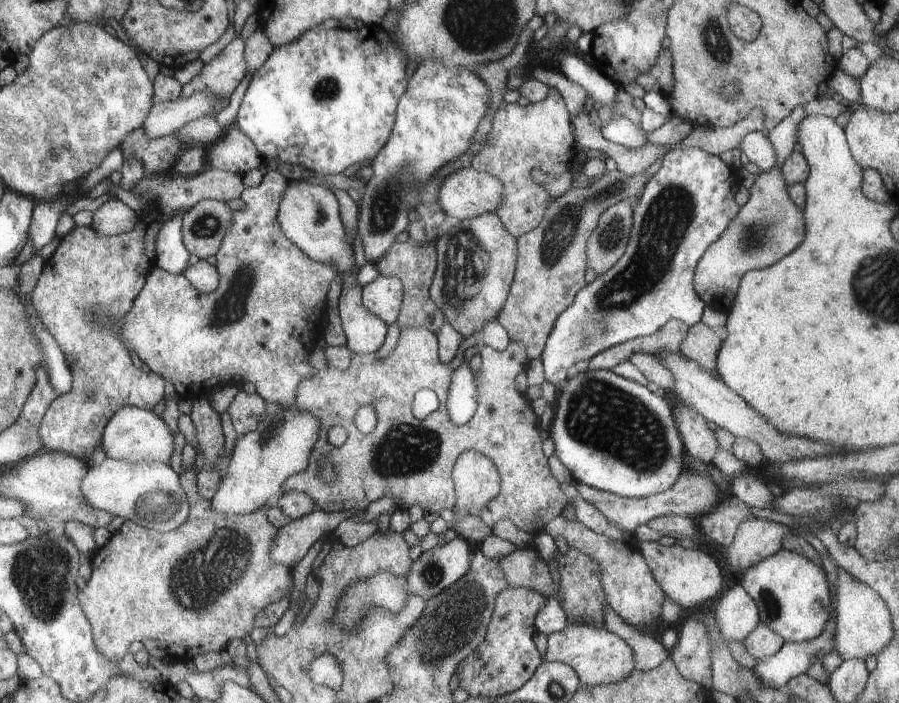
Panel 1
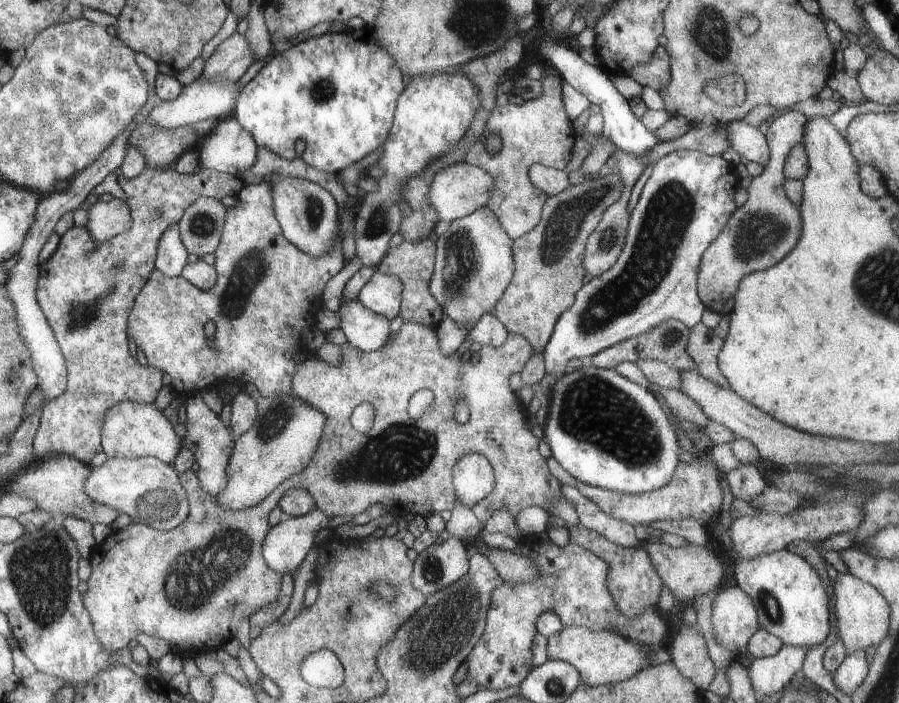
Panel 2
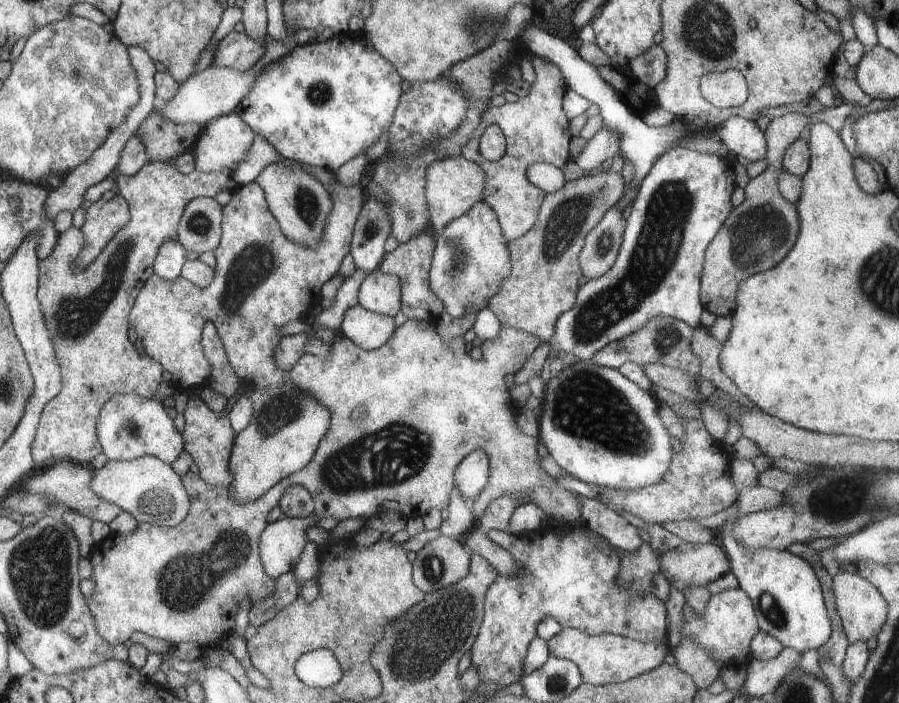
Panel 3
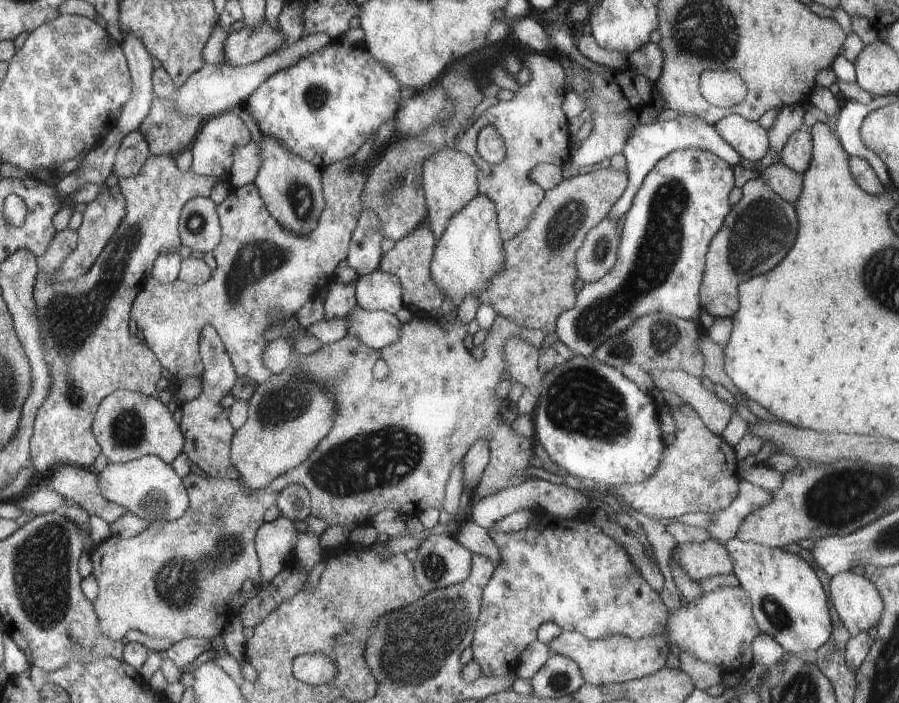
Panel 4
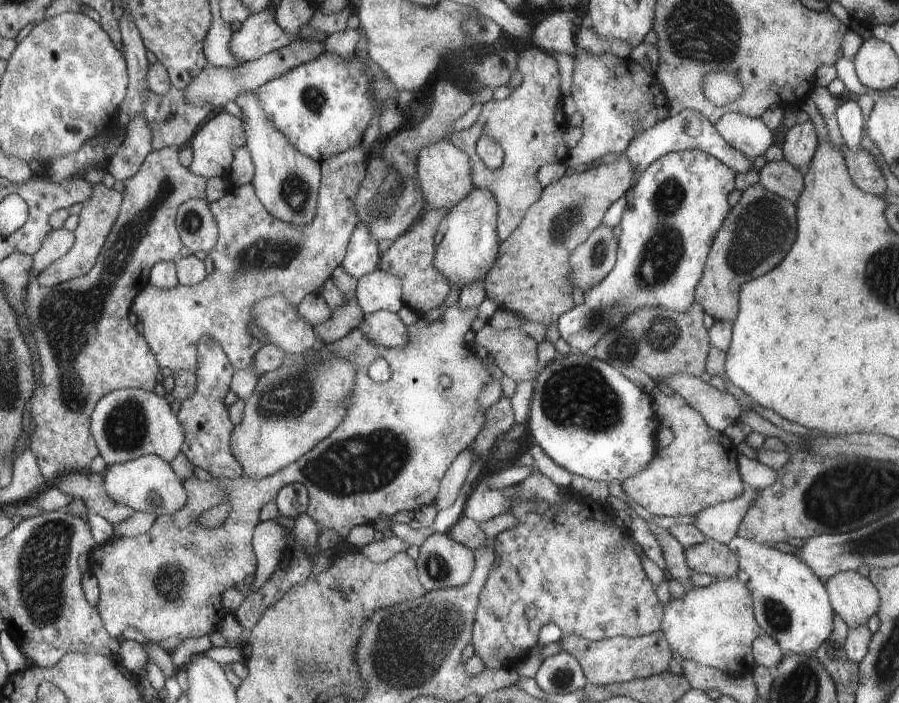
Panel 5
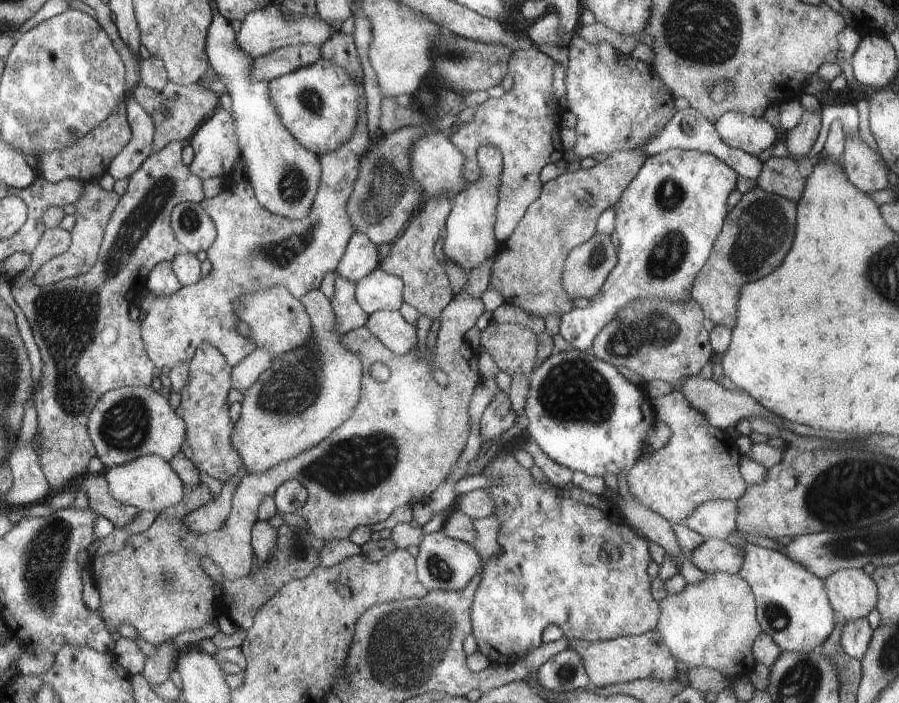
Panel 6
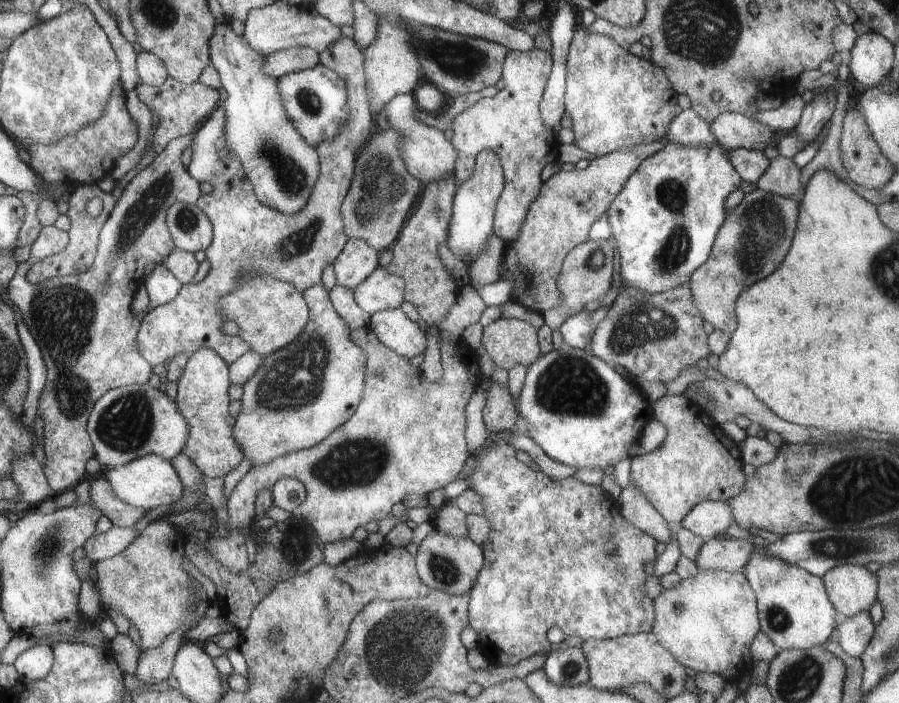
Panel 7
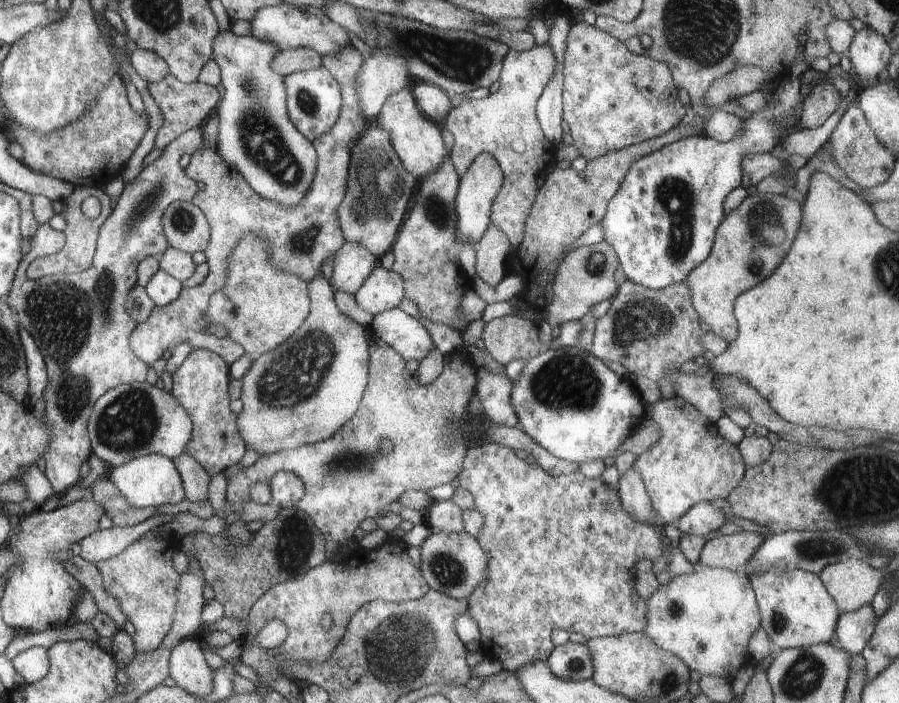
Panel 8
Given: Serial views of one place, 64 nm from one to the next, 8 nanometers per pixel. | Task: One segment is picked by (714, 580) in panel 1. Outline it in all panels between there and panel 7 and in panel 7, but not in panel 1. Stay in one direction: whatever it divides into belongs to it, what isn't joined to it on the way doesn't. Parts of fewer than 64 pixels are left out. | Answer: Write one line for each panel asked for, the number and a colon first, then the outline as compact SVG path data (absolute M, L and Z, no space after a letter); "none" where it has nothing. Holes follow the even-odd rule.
2: M641 544L643 550L649 554L651 564L657 572L657 576L661 578L663 586L667 586L671 590L671 594L675 596L675 600L681 600L683 604L691 602L697 594L709 594L709 592L717 592L725 566L719 560L719 556L705 546L693 546L687 544L683 548L669 548L663 544Z
3: M689 544L665 552L659 556L661 574L675 584L681 592L685 586L705 588L709 582L725 576L731 570L729 558L717 544Z
4: M711 538L703 544L677 546L675 558L681 560L685 574L689 574L689 578L693 578L695 582L703 580L705 576L733 574L733 566L735 566L731 560L731 554L725 550L725 546Z
5: M705 540L699 546L687 548L685 560L687 568L703 576L733 578L739 572L739 558L735 556L735 552L731 552L729 546L715 540Z
6: M705 540L689 560L705 574L727 572L729 576L735 576L743 566L745 552L739 546L731 546L727 540Z
7: M717 536L717 538L705 540L705 544L701 546L693 562L699 570L743 574L753 550L755 550L755 544L751 544L749 540Z

